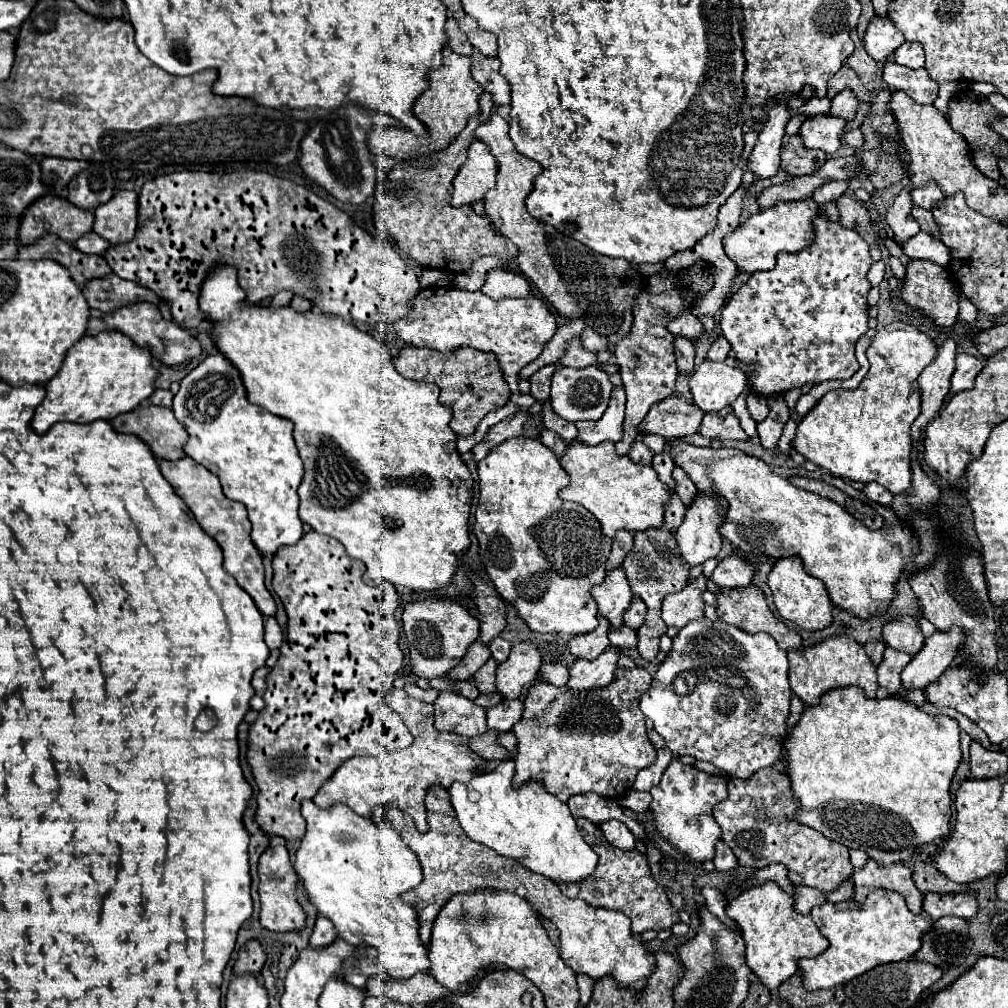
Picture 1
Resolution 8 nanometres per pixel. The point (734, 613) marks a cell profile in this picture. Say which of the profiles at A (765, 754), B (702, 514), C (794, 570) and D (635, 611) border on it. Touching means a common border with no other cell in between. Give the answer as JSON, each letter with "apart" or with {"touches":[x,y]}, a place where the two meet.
{"A":{"touches":[754,633]},"B":"apart","C":{"touches":[782,619]},"D":"apart"}

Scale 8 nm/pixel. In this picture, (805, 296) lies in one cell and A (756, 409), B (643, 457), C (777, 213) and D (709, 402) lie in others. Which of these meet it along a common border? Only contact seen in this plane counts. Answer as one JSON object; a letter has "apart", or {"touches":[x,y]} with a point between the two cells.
{"A":{"touches":[759,394]},"B":"apart","C":{"touches":[788,251]},"D":{"touches":[743,374]}}

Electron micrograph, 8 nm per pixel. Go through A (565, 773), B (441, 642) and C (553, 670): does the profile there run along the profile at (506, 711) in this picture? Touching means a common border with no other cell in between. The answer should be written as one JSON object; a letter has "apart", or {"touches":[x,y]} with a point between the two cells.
{"A":{"touches":[520,717]},"B":"apart","C":"apart"}

